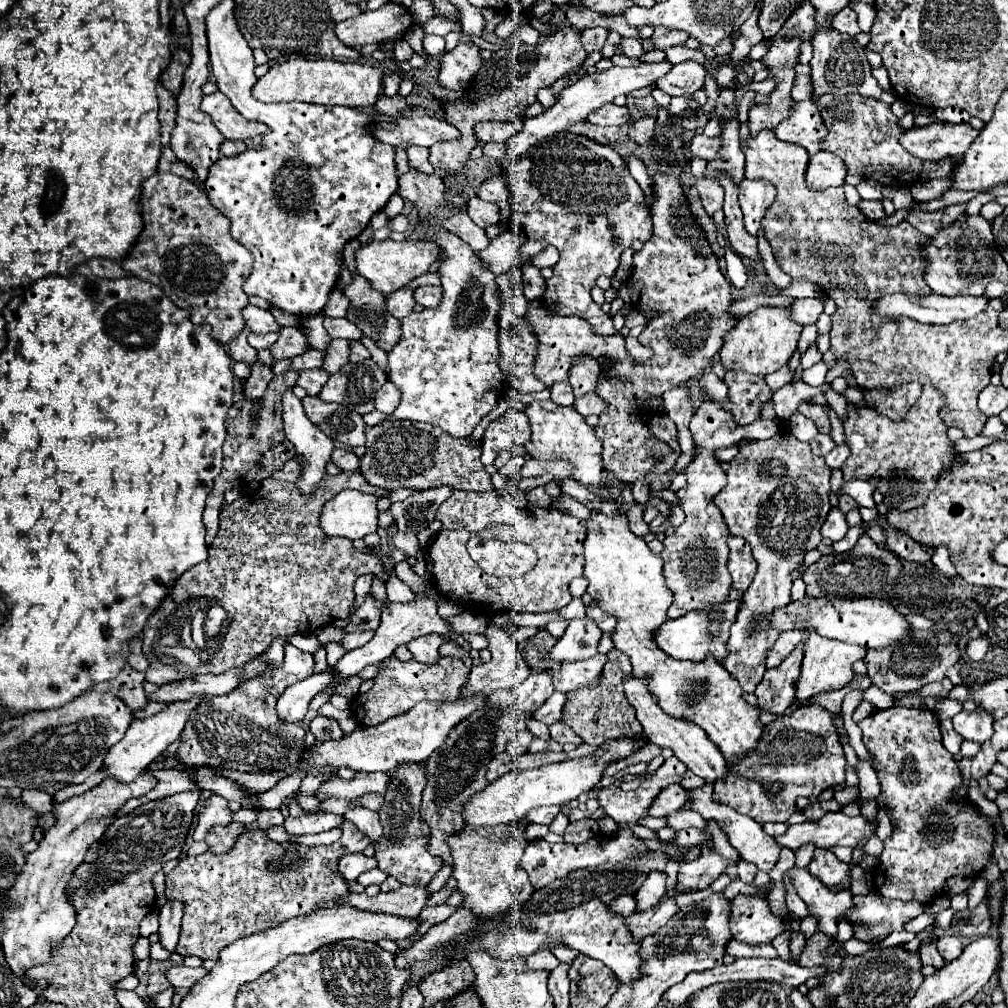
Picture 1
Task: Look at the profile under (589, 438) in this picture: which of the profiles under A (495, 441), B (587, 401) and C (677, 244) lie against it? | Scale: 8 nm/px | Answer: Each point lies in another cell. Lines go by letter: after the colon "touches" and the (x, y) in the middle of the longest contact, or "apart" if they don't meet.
A: touches (529, 427)
B: touches (578, 411)
C: touches (601, 447)

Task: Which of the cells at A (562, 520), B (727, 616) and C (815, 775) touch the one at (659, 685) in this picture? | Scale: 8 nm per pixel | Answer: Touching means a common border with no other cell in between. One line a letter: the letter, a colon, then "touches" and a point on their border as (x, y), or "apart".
A: touches (583, 548)
B: touches (676, 657)
C: touches (749, 751)

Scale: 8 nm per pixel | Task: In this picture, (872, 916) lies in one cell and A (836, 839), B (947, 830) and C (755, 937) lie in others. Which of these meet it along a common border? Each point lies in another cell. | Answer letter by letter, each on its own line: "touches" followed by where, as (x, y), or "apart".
A: apart
B: touches (898, 899)
C: apart

